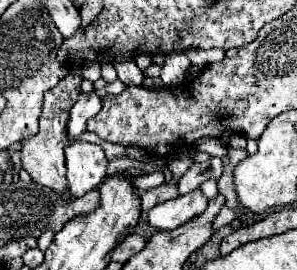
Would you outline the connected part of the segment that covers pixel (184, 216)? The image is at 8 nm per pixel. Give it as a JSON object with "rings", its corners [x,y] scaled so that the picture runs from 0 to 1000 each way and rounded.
{"rings":[[[677,696],[596,726],[582,741],[562,741],[549,756],[529,756],[522,770],[502,778],[502,830],[529,852],[589,852],[650,807],[677,800],[697,770],[697,733],[677,711]]]}

